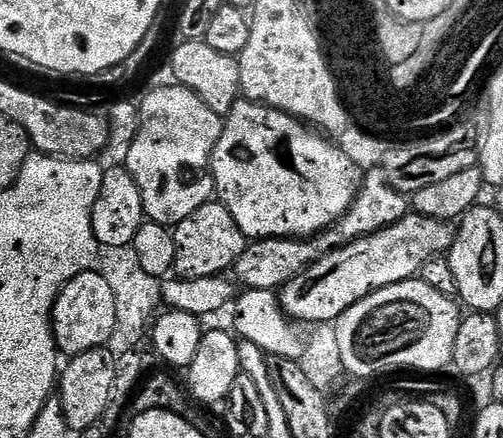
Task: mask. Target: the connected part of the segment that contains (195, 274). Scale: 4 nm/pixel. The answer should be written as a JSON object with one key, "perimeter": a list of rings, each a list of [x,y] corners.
{"perimeter":[[[219,200],[205,202],[173,230],[175,264],[173,270],[183,278],[215,278],[232,271],[235,260],[245,251],[245,233],[235,224],[235,216]]]}

